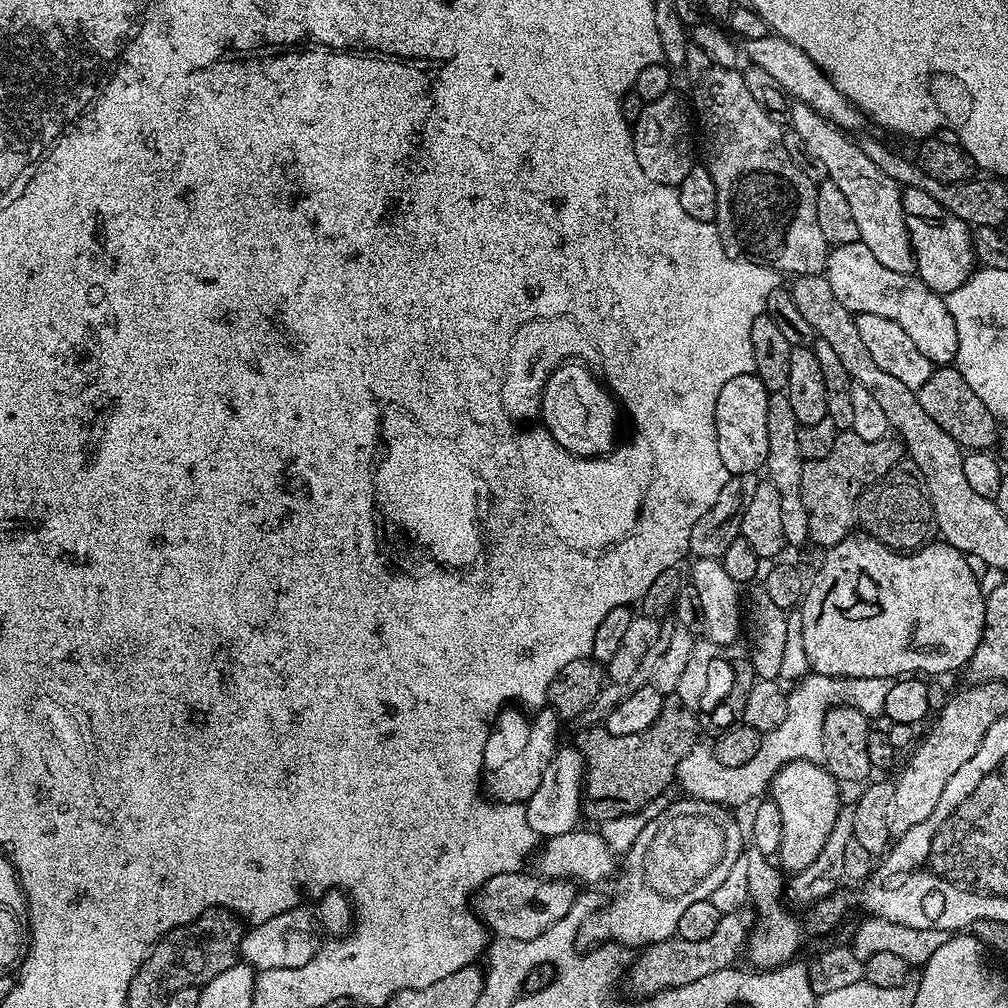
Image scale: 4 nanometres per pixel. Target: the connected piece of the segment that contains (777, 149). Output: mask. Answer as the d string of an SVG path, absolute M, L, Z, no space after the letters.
M689 43L682 65L688 71L688 84L692 87L691 107L694 109L694 124L698 129L698 148L704 154L702 163L714 178L714 190L718 190L718 210L714 221L722 246L731 260L751 260L765 264L781 274L792 272L793 277L806 274L821 275L828 265L830 245L826 234L818 227L817 181L811 180L794 166L783 146L785 129L777 120L770 118L746 87L743 71L718 66L706 58L698 45Z

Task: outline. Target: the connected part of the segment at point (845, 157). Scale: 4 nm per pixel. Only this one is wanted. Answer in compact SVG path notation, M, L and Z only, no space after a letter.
M796 102L790 108L790 128L798 132L806 142L806 148L814 154L817 165L826 171L827 179L834 181L838 190L846 194L854 222L858 222L859 241L870 246L874 258L886 266L886 270L898 270L898 274L912 274L916 270L916 259L912 253L912 243L906 230L901 185L894 182L866 154L862 154L859 143L851 140L847 131L841 130L824 117L818 115L810 106Z

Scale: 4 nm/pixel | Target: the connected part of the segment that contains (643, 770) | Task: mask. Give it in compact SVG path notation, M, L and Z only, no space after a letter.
M668 694L664 697L662 714L654 718L654 726L649 726L639 734L610 734L607 727L588 726L585 732L580 732L574 740L575 747L579 748L584 755L584 776L673 776L679 763L682 762L693 747L698 744L696 738L697 713L692 712L680 701L675 694Z

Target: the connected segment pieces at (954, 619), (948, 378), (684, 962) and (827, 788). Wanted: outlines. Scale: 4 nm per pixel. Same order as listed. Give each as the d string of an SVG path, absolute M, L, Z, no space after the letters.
M853 534L847 536L842 542L827 549L823 553L824 561L816 572L816 577L810 580L806 591L798 605L798 615L802 620L802 637L805 646L805 654L808 659L809 669L818 675L832 677L856 678L904 678L909 674L924 674L920 672L952 672L955 668L963 669L972 659L974 650L978 650L978 642L982 638L984 629L984 597L985 589L980 589L976 576L972 573L969 557L959 552L954 546L943 542L926 544L922 548L910 553L896 552L893 548L887 548L882 542L878 542L867 534Z
M937 367L930 374L930 378L926 378L926 382L922 382L922 386L915 389L915 394L922 410L926 410L926 414L930 414L930 418L934 418L934 422L938 422L938 426L942 426L942 430L946 430L946 434L950 434L950 438L954 438L954 442L958 442L961 449L995 449L998 418L990 414L990 410L986 410L986 402L982 402L982 398L978 398L974 390L970 390L966 378L962 378L956 367Z
M746 907L734 912L723 913L717 930L700 942L691 942L690 939L672 937L662 942L645 945L638 953L634 964L629 965L624 976L624 983L635 999L648 999L666 989L689 985L699 978L708 977L718 970L731 967L747 943L748 933L755 923L755 913Z
M793 761L777 772L771 782L770 796L781 814L782 834L778 851L781 867L795 874L812 864L822 851L842 809L838 782L823 763Z

